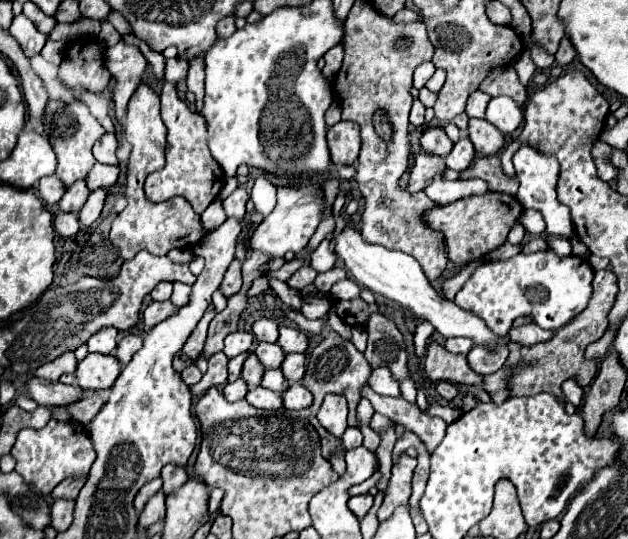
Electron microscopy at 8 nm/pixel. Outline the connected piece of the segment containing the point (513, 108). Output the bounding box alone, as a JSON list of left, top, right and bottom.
[486,96,524,134]

